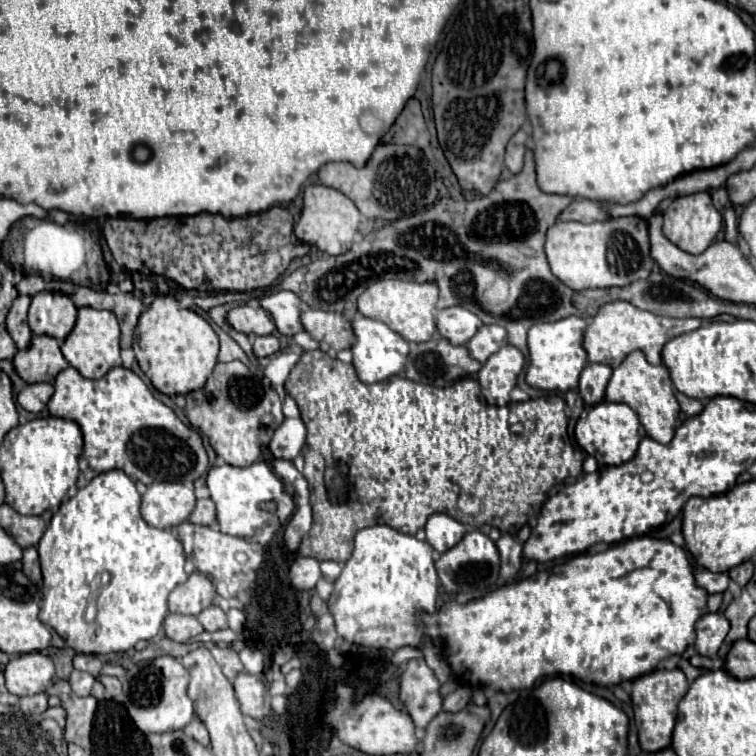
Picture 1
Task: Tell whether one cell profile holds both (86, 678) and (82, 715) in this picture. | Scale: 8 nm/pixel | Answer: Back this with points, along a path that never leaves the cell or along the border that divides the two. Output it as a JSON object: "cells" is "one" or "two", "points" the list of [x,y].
{"cells":"two","points":[[66,678],[70,682],[70,687],[76,695],[79,695],[80,697],[87,697],[91,694]]}

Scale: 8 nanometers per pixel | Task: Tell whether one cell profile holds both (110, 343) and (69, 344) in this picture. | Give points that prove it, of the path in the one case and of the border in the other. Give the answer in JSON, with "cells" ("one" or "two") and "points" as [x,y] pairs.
{"cells":"one","points":[[90,347]]}

